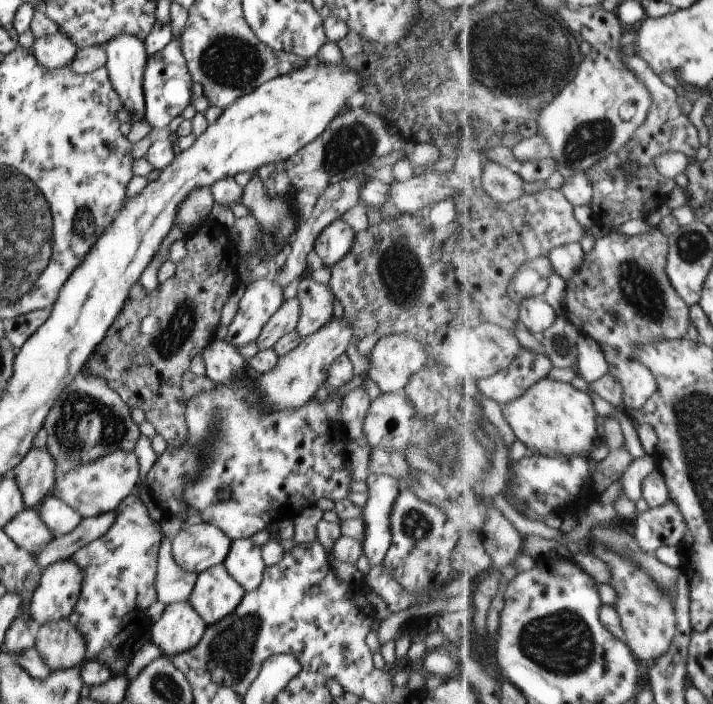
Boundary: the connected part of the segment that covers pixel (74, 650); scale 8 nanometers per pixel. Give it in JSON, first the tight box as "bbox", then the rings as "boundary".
{"bbox":[26,560,86,673],"boundary":[[[74,560],[54,562],[41,574],[40,582],[30,599],[30,604],[26,607],[33,622],[44,624],[40,628],[34,628],[35,649],[42,656],[42,660],[48,664],[52,673],[56,670],[70,670],[74,666],[80,666],[86,660],[86,640],[82,632],[67,619],[80,598],[82,582],[84,582],[84,572]]]}

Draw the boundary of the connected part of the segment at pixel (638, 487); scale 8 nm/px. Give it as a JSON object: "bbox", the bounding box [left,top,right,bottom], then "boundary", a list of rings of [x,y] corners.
{"bbox":[620,453,659,502],"boundary":[[[654,453],[648,454],[645,458],[635,459],[620,479],[624,490],[623,496],[636,502],[644,498],[644,482],[658,468],[659,461]]]}

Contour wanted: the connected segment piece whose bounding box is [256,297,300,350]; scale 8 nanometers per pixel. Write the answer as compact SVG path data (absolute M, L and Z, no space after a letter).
M298 297L286 300L266 323L258 335L256 343L259 350L273 348L282 336L295 330L300 318L300 300Z

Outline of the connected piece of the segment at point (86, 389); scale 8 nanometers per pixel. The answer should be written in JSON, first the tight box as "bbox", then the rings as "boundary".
{"bbox":[43,365,141,478],"boundary":[[[86,365],[62,390],[43,427],[48,434],[45,447],[56,462],[56,478],[78,468],[81,463],[90,464],[112,452],[134,451],[141,435],[139,425],[132,418],[131,408],[124,404],[118,392],[108,386],[104,378],[88,374]]]}

